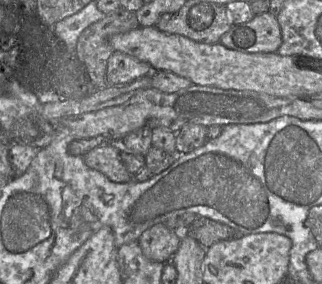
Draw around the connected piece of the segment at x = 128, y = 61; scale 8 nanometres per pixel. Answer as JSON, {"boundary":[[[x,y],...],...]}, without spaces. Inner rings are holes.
{"boundary":[[[114,51],[107,62],[108,85],[123,85],[133,82],[152,72],[151,66],[125,53]]]}

